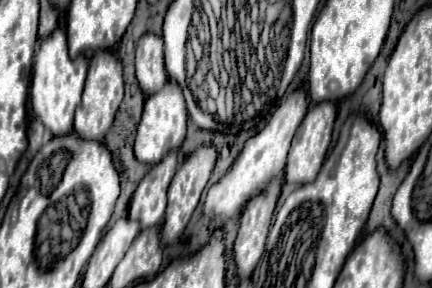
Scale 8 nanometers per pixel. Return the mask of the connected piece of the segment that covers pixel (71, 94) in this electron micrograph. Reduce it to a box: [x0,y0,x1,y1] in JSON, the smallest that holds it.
[30,28,88,136]

